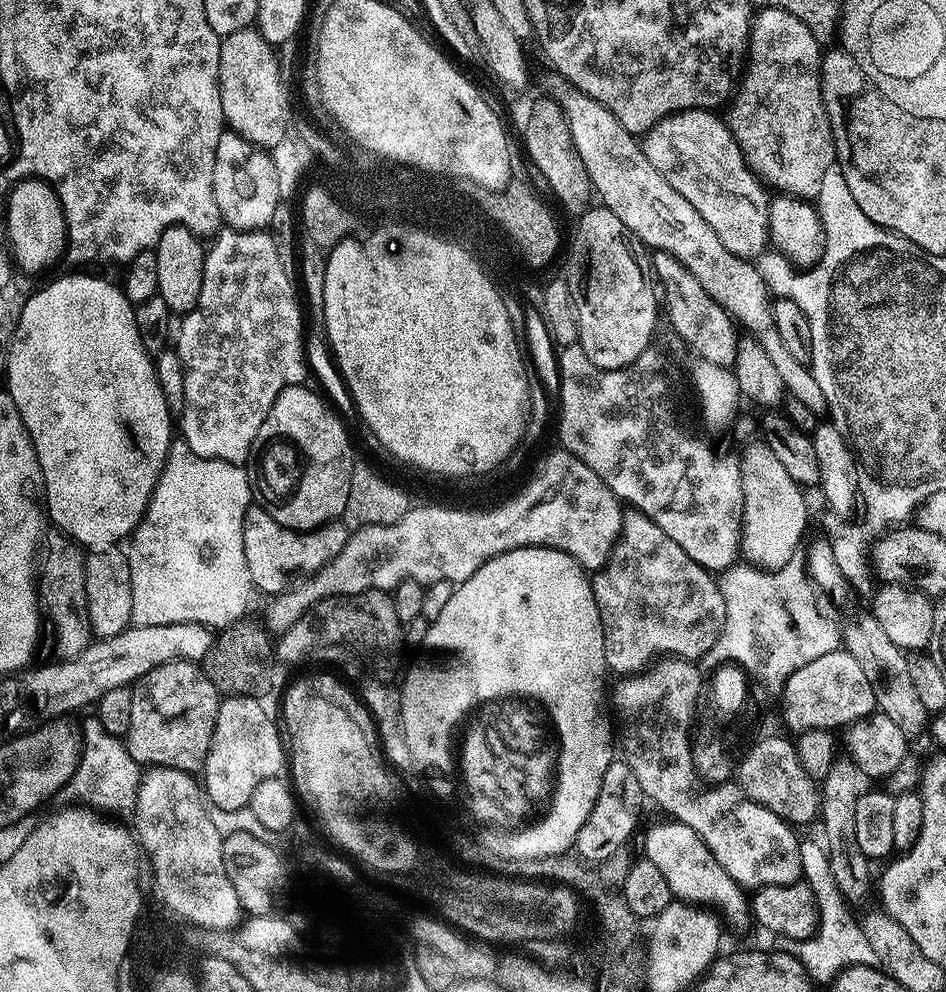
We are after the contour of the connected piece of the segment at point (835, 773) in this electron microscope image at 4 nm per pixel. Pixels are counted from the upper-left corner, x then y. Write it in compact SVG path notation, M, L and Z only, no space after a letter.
M850 758L837 759L835 766L826 774L819 785L820 814L818 824L824 827L823 843L829 858L830 870L834 881L849 905L856 906L868 896L868 867L870 861L858 847L858 838L854 838L854 806L862 794L873 791L873 777L862 774Z

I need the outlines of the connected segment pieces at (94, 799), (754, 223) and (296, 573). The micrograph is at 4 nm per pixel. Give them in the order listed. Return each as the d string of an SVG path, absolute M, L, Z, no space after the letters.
M96 716L85 720L80 729L80 742L77 768L63 789L63 796L100 810L131 811L139 788L140 766L130 758L125 743L119 737L109 735Z
M687 104L666 110L639 131L638 143L654 170L706 218L706 226L718 234L718 242L722 242L730 254L752 262L755 256L763 257L770 244L770 192L753 172L742 150L729 143L713 113L706 109L704 104Z
M259 506L249 508L246 518L244 519L244 549L246 550L246 566L250 570L250 578L257 589L260 588L267 594L279 594L289 590L293 582L301 579L300 572L304 574L313 574L321 571L332 560L342 554L342 548L346 546L350 529L343 522L329 522L320 528L313 528L310 532L295 532L270 518L266 510Z

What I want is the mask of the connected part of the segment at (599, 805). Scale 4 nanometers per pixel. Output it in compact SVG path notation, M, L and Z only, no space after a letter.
M623 758L613 759L610 766L606 766L606 774L602 774L602 786L598 786L598 798L586 818L582 822L582 830L578 830L574 852L585 862L608 860L628 839L640 820L640 800L642 793L638 786L638 778L634 778L634 770Z

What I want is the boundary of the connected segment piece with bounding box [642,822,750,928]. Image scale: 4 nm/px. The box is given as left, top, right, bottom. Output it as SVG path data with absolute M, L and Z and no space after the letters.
M667 823L656 824L645 834L642 856L643 859L654 862L658 870L662 870L673 897L680 902L716 907L723 919L727 923L729 920L736 928L750 924L750 900L745 889L734 878L730 878L726 870L722 870L714 854L710 854L706 842L702 842L702 838L698 838L698 834L690 830L690 826Z

